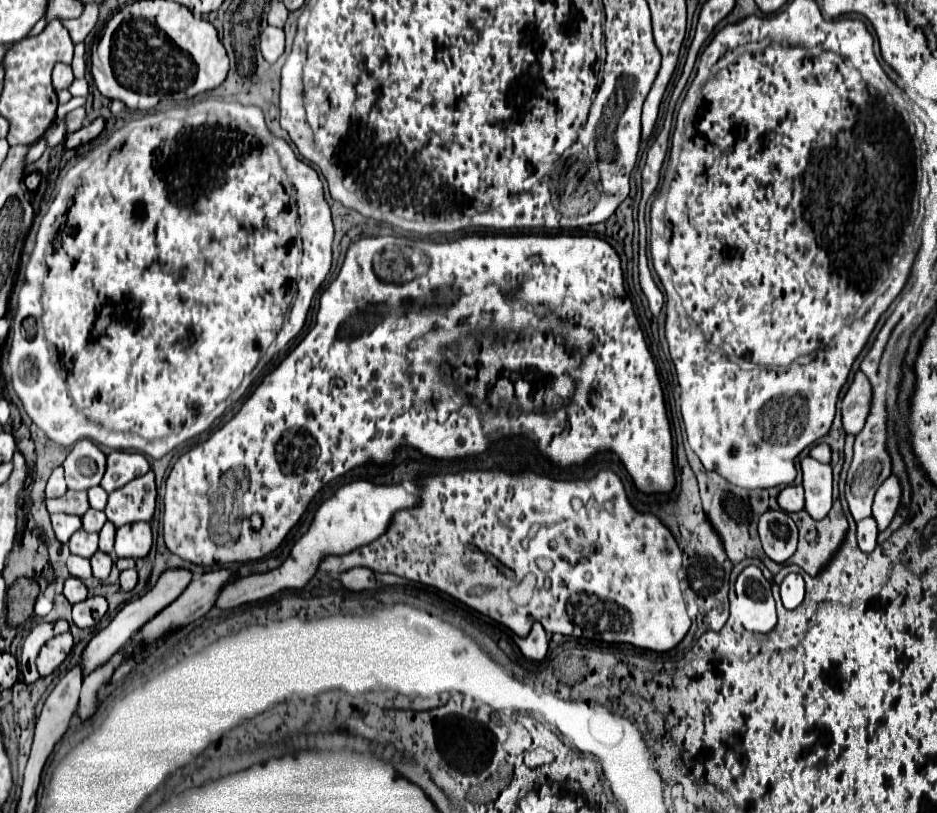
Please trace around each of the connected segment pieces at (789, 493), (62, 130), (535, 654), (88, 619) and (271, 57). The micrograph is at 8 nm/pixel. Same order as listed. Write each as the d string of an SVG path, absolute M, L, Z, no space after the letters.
M787 485L779 495L777 495L777 505L791 513L791 511L801 511L805 507L805 499L803 499L803 489L801 485Z
M61 119L61 121L57 121L51 129L47 129L47 133L45 133L47 145L49 145L49 147L55 147L55 145L63 143L65 135L67 135L67 127L65 127L65 119Z
M535 623L531 633L525 639L515 637L515 643L527 659L541 661L547 655L547 649L549 649L549 635L545 633L545 629L539 623Z
M87 597L73 605L73 623L77 627L93 627L105 615L107 601L103 597Z
M265 27L259 39L259 49L267 63L275 63L285 51L285 33L277 27Z

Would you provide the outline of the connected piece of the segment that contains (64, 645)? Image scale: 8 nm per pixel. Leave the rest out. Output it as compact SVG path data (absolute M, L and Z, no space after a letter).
M71 631L55 635L53 639L49 639L41 647L39 657L37 657L37 669L39 669L41 677L51 675L65 661L65 657L69 655L71 647L73 647L73 635L71 635Z

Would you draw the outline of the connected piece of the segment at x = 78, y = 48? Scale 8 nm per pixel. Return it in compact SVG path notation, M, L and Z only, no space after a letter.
M77 43L74 48L73 56L73 73L77 79L83 79L85 77L85 71L87 71L87 63L85 63L85 43Z

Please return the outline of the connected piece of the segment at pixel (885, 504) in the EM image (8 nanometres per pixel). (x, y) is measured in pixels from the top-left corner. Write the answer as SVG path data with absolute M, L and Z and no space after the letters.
M889 477L875 493L875 501L873 501L873 517L877 521L879 531L887 529L887 525L891 523L897 507L899 507L899 499L901 499L901 487L897 477Z

